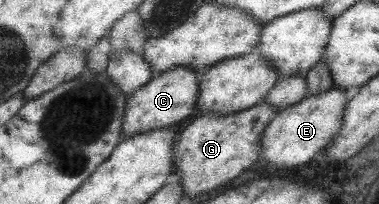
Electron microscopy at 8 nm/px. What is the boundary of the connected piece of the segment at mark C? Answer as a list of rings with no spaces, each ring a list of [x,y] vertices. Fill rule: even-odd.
[[[189,65],[153,75],[147,85],[135,90],[128,99],[123,139],[153,131],[153,129],[163,129],[179,124],[181,119],[185,119],[193,113],[199,97],[200,73],[195,69],[189,69]]]

